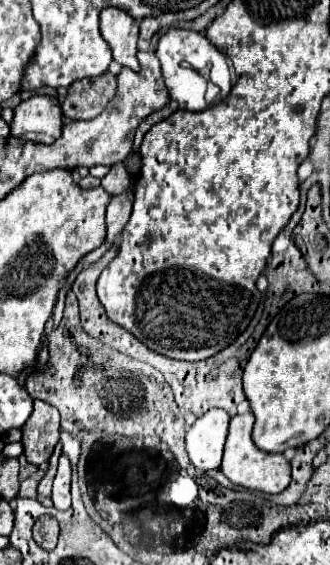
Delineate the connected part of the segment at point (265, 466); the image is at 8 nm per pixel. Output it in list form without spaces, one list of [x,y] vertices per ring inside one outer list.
[[[252,412],[236,414],[230,420],[230,428],[228,428],[228,436],[226,436],[224,458],[222,458],[220,470],[230,482],[234,482],[238,486],[244,486],[244,488],[250,488],[250,490],[268,492],[268,494],[278,494],[290,484],[290,462],[282,454],[268,454],[268,452],[256,448],[256,444],[250,438],[252,424],[254,424],[254,414]]]

